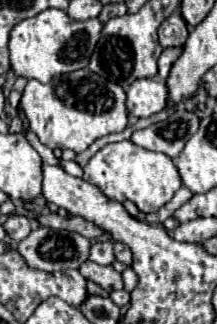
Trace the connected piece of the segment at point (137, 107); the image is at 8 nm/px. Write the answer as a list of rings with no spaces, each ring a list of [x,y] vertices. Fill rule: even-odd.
[[[144,78],[130,84],[126,90],[126,108],[136,118],[152,116],[166,108],[168,88],[156,78]]]

